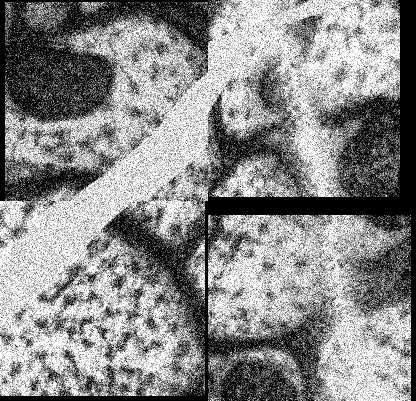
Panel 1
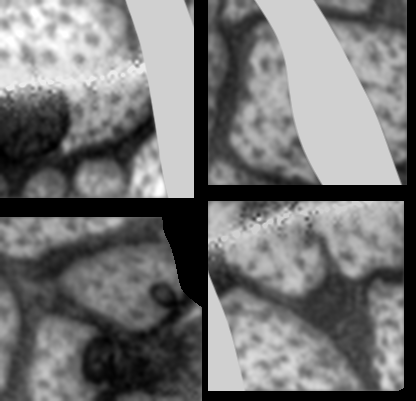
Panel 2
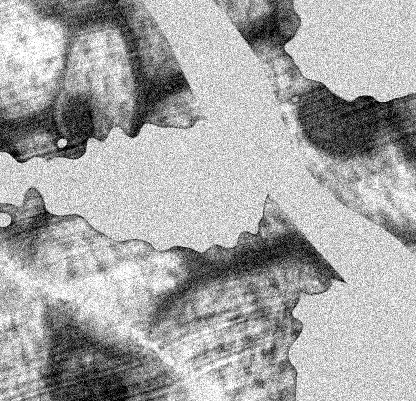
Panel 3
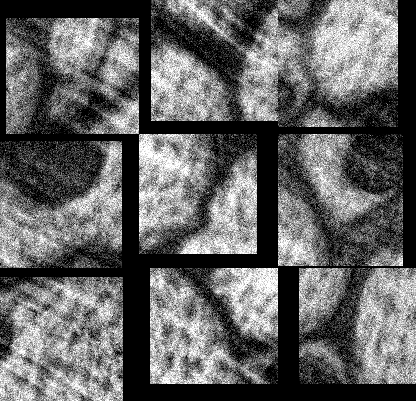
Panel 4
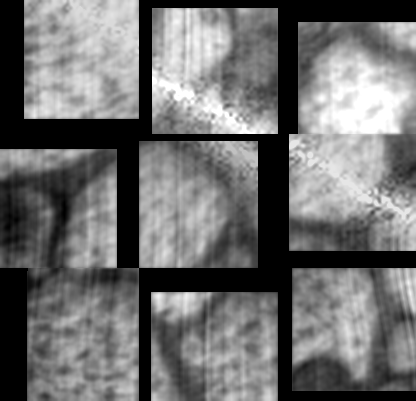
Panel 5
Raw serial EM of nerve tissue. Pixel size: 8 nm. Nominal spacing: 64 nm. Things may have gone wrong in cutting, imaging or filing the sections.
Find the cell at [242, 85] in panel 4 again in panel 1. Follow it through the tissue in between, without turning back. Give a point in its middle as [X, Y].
[258, 75]

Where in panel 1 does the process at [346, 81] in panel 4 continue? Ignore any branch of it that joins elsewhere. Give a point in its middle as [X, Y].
[368, 48]

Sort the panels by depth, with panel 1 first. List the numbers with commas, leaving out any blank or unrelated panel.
1, 4, 3, 5, 2

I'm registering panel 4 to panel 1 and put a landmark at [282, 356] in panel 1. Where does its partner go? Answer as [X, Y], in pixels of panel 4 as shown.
[324, 343]

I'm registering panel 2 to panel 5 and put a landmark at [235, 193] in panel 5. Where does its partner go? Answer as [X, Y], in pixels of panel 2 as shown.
[10, 400]

